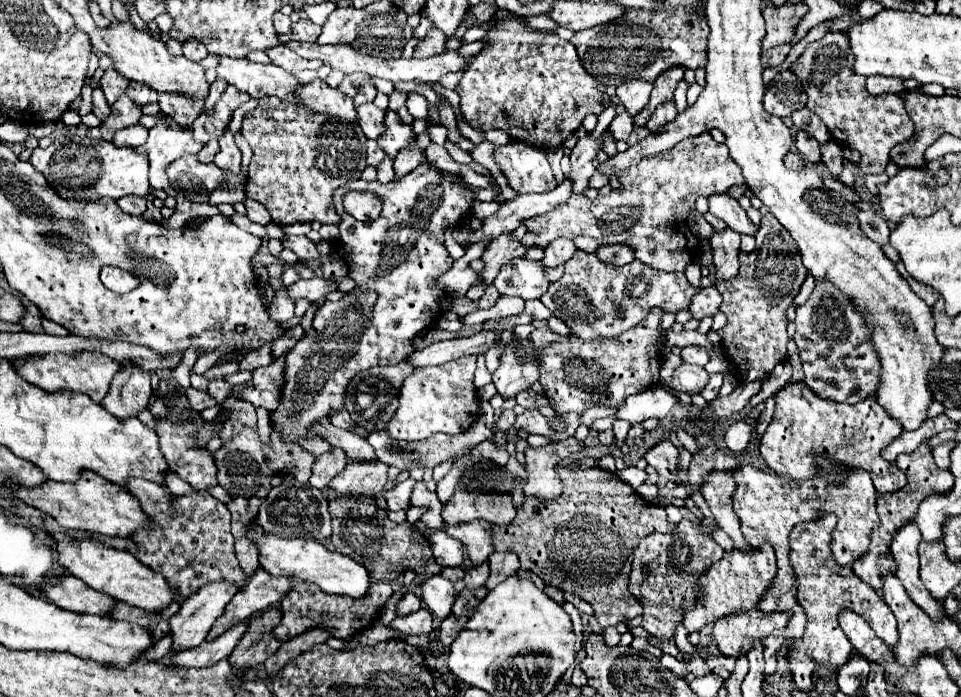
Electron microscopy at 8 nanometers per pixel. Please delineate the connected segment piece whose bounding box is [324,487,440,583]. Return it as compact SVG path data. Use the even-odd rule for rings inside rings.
M324 489L324 495L330 501L330 515L332 515L332 545L338 553L344 553L352 557L356 563L364 565L372 579L376 581L394 581L400 573L404 573L408 567L418 573L418 583L424 581L424 577L438 573L440 565L436 563L432 555L430 541L416 525L394 523L388 517L388 511L378 507L374 499L340 499L336 491Z

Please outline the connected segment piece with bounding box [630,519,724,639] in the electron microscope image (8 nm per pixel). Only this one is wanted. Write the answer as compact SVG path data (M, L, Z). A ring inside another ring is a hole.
M682 519L676 531L678 533L652 533L642 541L642 549L634 551L630 591L644 603L642 627L656 639L670 639L674 635L674 623L682 619L684 607L696 601L696 577L724 555L724 549L702 531L700 523ZM642 567L650 569L648 579L642 577Z

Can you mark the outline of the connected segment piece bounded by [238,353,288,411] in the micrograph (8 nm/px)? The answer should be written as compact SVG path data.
M288 353L278 357L272 365L260 367L254 371L252 381L244 391L238 391L238 397L250 401L254 407L266 407L274 411L280 405L280 387L284 385L284 363Z

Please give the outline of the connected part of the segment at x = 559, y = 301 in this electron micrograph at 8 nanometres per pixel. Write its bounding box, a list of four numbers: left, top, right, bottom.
[540,251,700,339]

